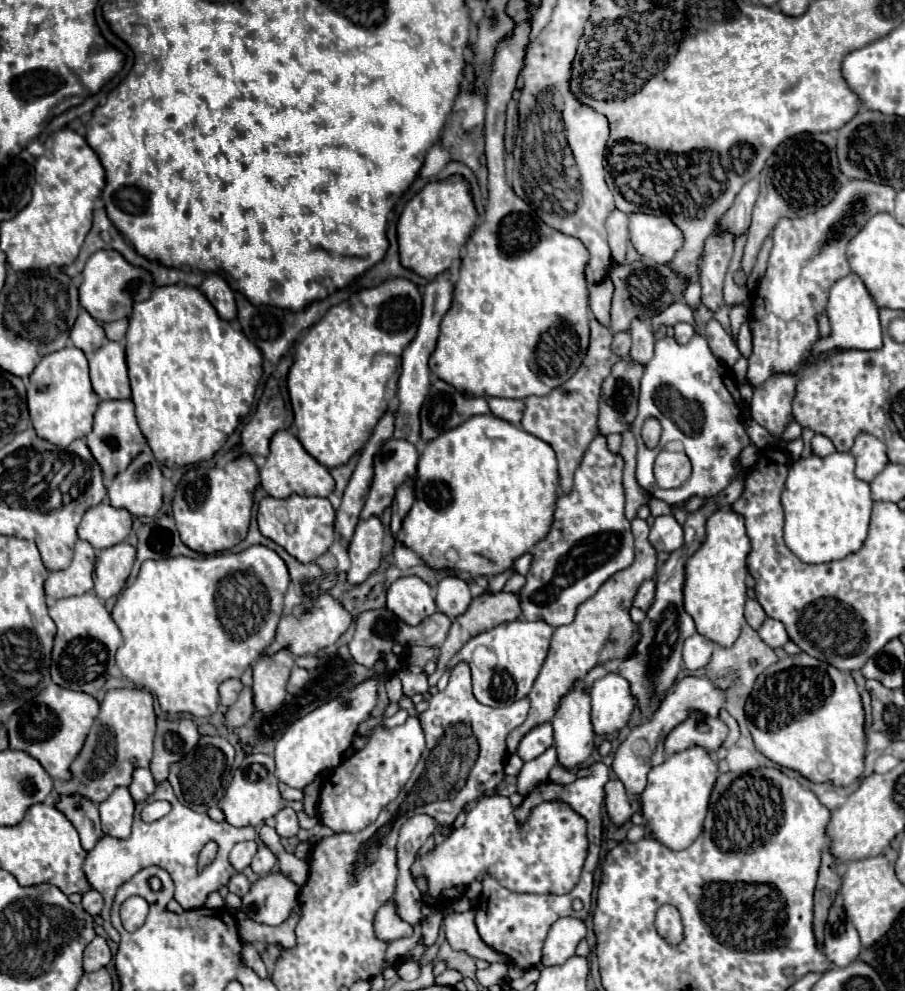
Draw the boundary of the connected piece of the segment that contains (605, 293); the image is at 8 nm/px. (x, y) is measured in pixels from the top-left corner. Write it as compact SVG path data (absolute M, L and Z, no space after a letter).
M609 276L602 281L589 286L589 306L594 313L594 317L598 321L602 321L602 325L606 326L610 323L610 308L613 295L613 283Z

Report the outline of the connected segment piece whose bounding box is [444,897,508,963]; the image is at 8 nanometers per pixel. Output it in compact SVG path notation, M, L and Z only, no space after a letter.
M478 897L470 899L472 909L466 913L452 913L446 915L446 939L450 943L450 947L454 951L464 951L474 959L484 959L488 963L500 961L500 963L508 963L508 959L496 951L492 951L490 947L486 947L486 943L482 939L478 939L478 931L474 925L474 905L476 905Z

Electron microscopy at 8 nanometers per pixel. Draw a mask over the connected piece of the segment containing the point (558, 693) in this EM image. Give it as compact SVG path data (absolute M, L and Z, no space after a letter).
M634 519L632 521L632 533L636 539L636 559L630 567L614 573L598 591L594 597L590 597L588 601L584 601L578 607L578 613L574 617L574 621L570 625L558 627L554 631L552 643L550 643L550 651L548 657L540 669L538 679L534 681L534 687L530 691L530 711L528 711L528 719L516 727L508 739L506 739L506 751L508 753L516 753L518 743L522 741L522 737L534 729L536 725L548 723L554 717L554 709L558 707L560 699L572 689L572 685L578 679L584 679L586 673L596 665L596 663L604 663L608 659L614 657L624 657L624 653L630 647L630 641L634 637L636 625L630 621L630 607L632 607L632 599L638 591L638 587L652 579L656 573L656 549L650 545L648 541L648 533L650 527L646 525L644 519Z

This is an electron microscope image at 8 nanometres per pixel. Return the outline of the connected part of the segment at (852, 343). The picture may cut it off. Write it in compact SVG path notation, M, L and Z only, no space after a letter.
M850 273L832 285L828 305L826 305L826 315L830 319L832 335L826 339L824 337L818 339L808 363L818 359L820 355L826 355L832 349L866 349L866 351L870 351L870 349L882 347L882 327L880 327L880 317L878 317L878 305L874 301L874 297L870 295L870 291L866 289L864 281L856 273Z

